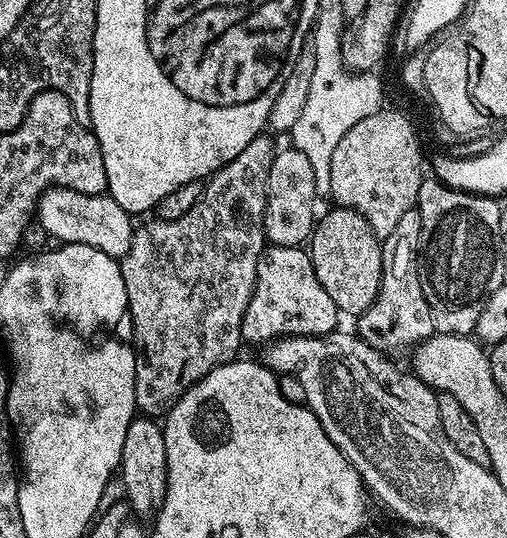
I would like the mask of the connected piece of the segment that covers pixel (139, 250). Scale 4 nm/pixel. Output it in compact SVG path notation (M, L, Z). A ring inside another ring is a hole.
M268 133L256 135L238 157L209 175L203 184L200 200L190 213L182 213L177 219L153 218L152 223L144 223L141 227L139 224L132 233L130 253L119 260L134 343L142 360L136 364L136 406L145 416L163 416L182 393L206 377L206 373L233 362L241 354L242 321L254 293L260 254L266 246L266 189L270 181L270 165L278 150L271 137Z

